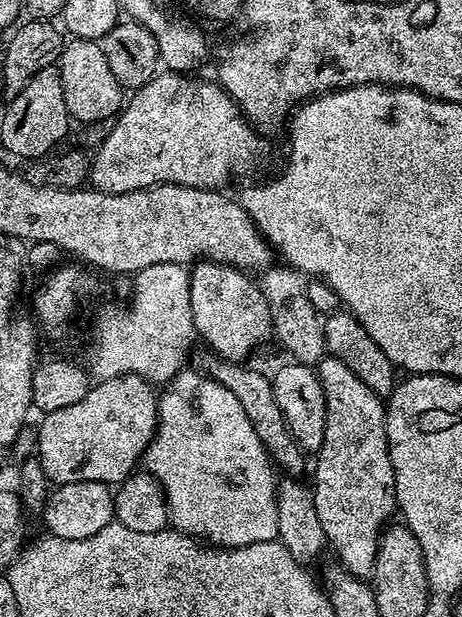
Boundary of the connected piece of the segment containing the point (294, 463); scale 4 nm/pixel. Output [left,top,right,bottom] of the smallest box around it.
[192,350,308,477]

